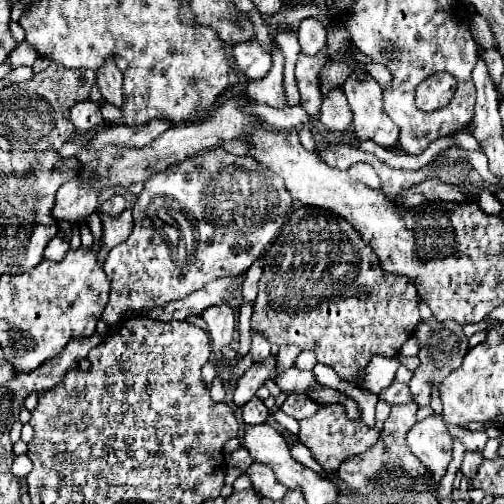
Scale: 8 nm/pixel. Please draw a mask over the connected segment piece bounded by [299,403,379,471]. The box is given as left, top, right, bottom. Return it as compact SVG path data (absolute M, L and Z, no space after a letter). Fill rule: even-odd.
M342 403L321 406L320 410L311 418L299 421L299 439L301 443L311 451L311 455L321 463L325 471L337 471L341 461L363 453L369 449L379 437L379 431L375 427L367 427L362 420L349 421ZM341 419L341 427L337 427L337 421Z

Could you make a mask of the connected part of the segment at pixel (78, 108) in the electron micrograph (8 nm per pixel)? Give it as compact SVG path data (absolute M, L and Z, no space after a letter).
M81 101L77 103L71 113L69 113L69 119L71 123L77 127L77 131L81 129L91 129L91 127L97 127L101 125L103 121L103 115L99 113L101 111L101 103L95 103L95 101Z

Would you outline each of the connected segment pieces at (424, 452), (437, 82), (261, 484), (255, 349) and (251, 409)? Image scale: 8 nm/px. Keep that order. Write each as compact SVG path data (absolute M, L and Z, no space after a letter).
M433 413L431 417L415 423L407 433L407 443L413 455L417 455L429 469L433 479L439 481L451 461L453 447L453 437L449 435L443 417Z
M437 73L417 87L417 107L421 111L435 111L451 103L457 81L449 73Z
M255 461L255 463L251 463L251 467L249 467L245 473L247 473L247 477L251 479L253 487L255 487L263 497L273 499L273 501L283 499L287 487L281 485L281 483L277 483L277 477L273 475L273 471L269 471L269 467L265 467L265 465L261 465L261 463Z
M251 331L251 339L253 339L253 343L251 343L253 361L265 359L265 357L271 353L271 343L269 343L269 339L267 339L263 333L259 333L259 331Z
M255 395L249 403L245 403L241 407L241 415L243 415L243 421L245 423L265 423L267 419L267 407L265 403Z

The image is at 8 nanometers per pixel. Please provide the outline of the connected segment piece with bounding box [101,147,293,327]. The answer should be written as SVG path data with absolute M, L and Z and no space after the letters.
M215 147L153 173L133 205L131 235L113 247L105 259L103 269L111 281L111 293L101 319L113 327L127 311L163 307L171 301L185 299L213 279L245 273L251 263L263 255L267 245L273 243L291 211L293 199L283 179L251 155L233 155Z

